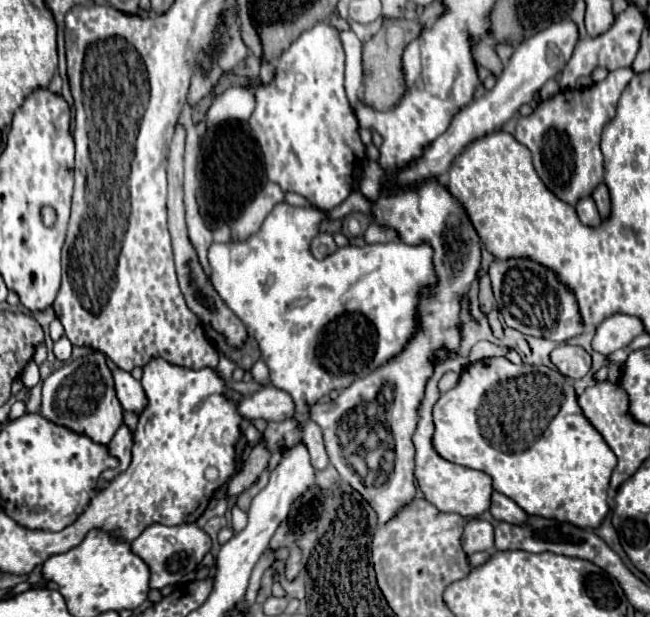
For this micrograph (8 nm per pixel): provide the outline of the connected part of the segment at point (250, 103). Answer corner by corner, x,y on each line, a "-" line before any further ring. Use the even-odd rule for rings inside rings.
232,86
224,90
216,100
212,102
208,110
208,122
220,124
220,122
239,121
247,122
254,110
254,92
244,86

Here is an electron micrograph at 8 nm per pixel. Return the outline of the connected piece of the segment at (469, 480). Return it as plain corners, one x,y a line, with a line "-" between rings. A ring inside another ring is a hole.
432,378
426,384
426,394
422,400
422,408
420,408
420,422
414,434
414,446
416,446
416,480
420,490
424,492
426,500
430,504
434,504
440,512
454,512
460,514
464,518
478,518
480,514
484,514
490,508
490,496
492,496
492,480
488,474
472,470
472,468
464,468
458,464
452,464
444,458
440,458
436,454
436,450
432,448
432,432
434,432
434,424
432,424
432,406
436,404
440,392
436,388
436,380

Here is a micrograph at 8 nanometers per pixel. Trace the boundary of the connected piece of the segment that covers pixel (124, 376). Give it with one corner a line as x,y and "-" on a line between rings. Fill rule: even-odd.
114,368
112,376
114,376
116,394
118,394
118,400
120,400
122,408
140,414
146,406
146,394
142,390
142,384
138,380
134,380
130,376
130,372
120,370
120,368

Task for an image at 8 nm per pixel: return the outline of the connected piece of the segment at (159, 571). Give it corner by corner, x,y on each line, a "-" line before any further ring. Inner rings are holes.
152,524
148,526
134,542
132,552
138,554
150,566
150,588
164,588
170,584
178,584
186,574
194,572
202,558
210,552
212,538
196,524
178,524
178,526
164,526

